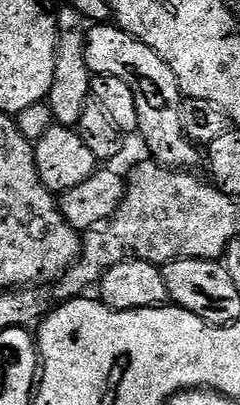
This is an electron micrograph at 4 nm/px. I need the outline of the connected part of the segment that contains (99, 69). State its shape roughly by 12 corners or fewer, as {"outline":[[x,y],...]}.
{"outline":[[115,24],[88,31],[93,75],[118,76],[155,161],[201,165],[166,60]]}

